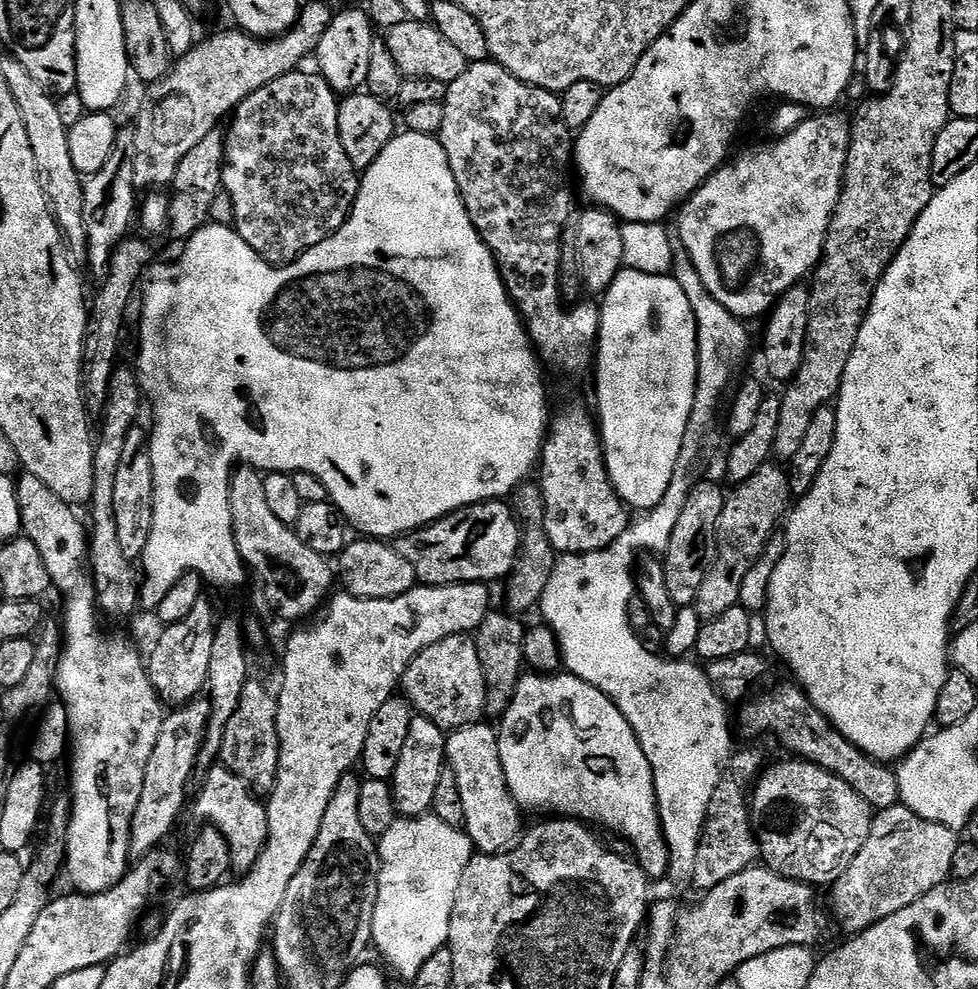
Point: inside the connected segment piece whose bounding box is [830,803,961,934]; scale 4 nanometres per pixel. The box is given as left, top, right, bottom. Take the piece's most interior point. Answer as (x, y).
(905, 857)

